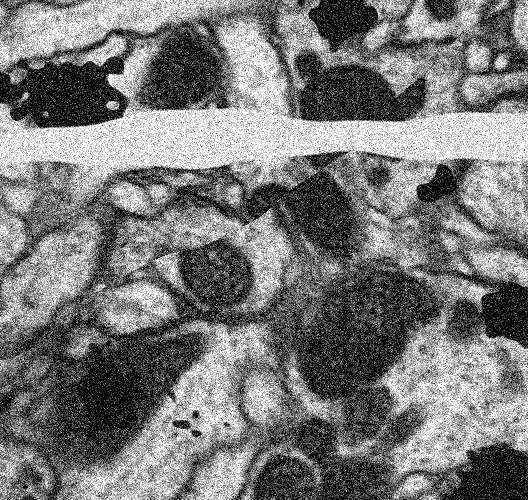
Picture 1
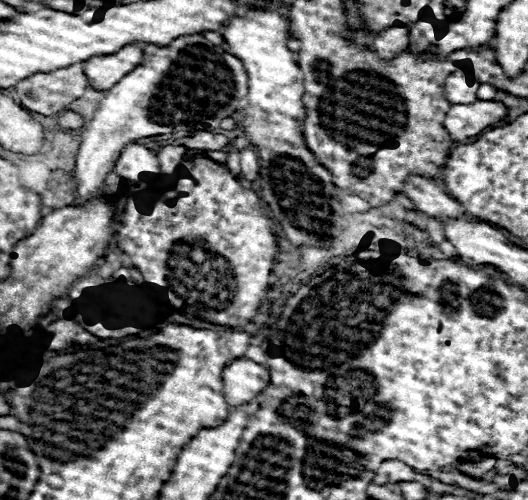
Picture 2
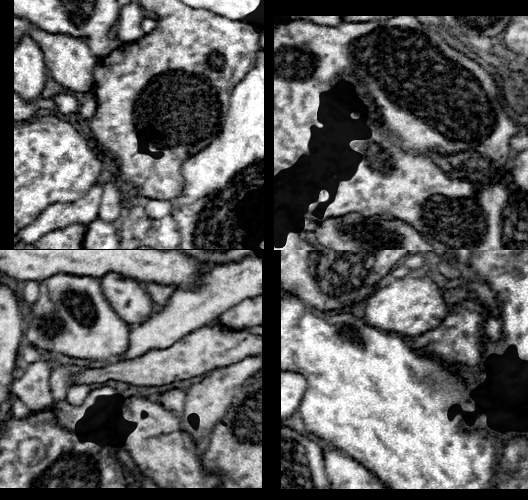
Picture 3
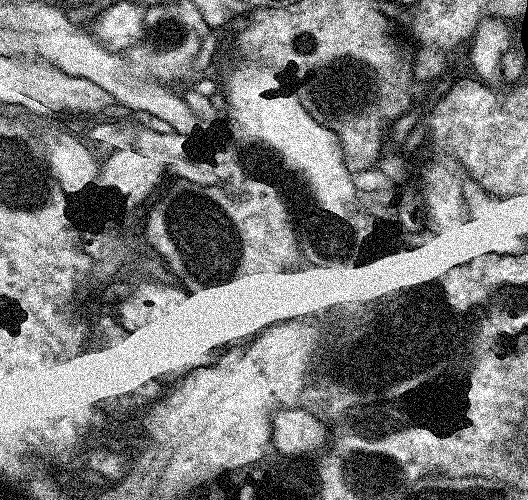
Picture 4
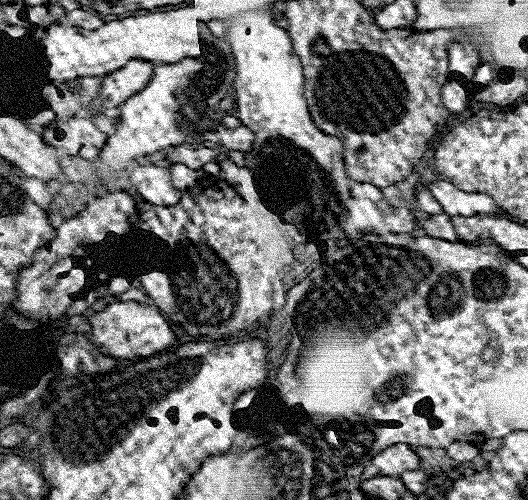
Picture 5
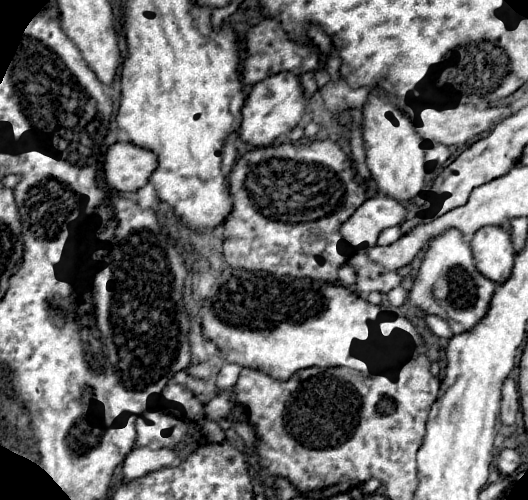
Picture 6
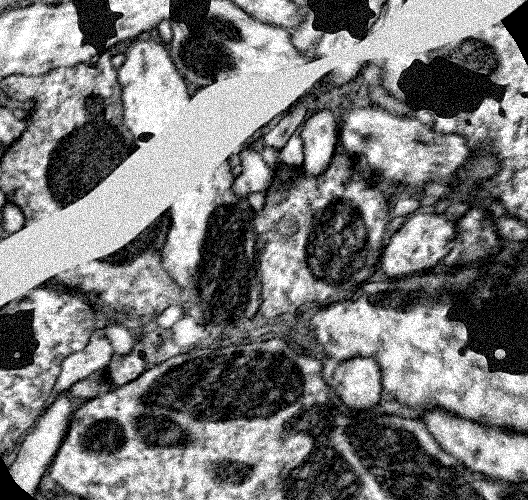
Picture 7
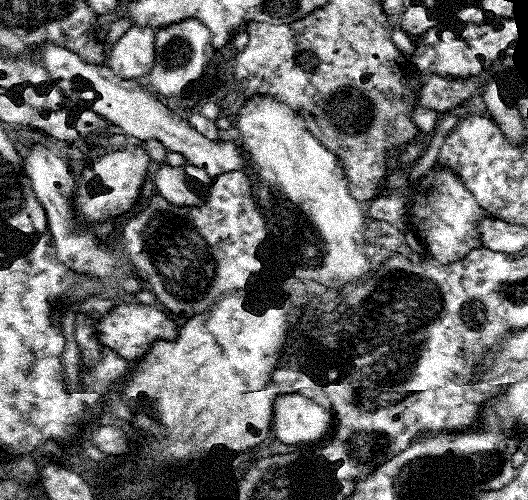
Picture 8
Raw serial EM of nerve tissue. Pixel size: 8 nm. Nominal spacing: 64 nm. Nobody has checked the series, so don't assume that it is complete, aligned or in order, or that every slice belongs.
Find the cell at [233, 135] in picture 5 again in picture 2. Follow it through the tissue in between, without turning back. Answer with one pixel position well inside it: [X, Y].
[250, 161]

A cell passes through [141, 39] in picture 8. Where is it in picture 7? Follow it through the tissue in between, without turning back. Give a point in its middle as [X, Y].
[268, 8]

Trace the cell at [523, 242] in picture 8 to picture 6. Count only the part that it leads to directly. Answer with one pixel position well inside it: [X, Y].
[141, 460]

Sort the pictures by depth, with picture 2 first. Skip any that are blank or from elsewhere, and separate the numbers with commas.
2, 1, 5, 7, 3, 6, 4, 8

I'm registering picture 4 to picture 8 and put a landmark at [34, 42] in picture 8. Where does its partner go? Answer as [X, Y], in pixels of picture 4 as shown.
[24, 5]

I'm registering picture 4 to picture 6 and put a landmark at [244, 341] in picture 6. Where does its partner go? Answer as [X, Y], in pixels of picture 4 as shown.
[326, 185]

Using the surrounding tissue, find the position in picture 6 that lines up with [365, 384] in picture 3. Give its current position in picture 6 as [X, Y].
[190, 98]

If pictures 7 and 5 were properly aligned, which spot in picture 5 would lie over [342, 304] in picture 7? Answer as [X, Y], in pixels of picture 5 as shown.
[232, 345]

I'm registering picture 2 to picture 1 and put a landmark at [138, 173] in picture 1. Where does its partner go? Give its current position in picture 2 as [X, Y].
[152, 138]

